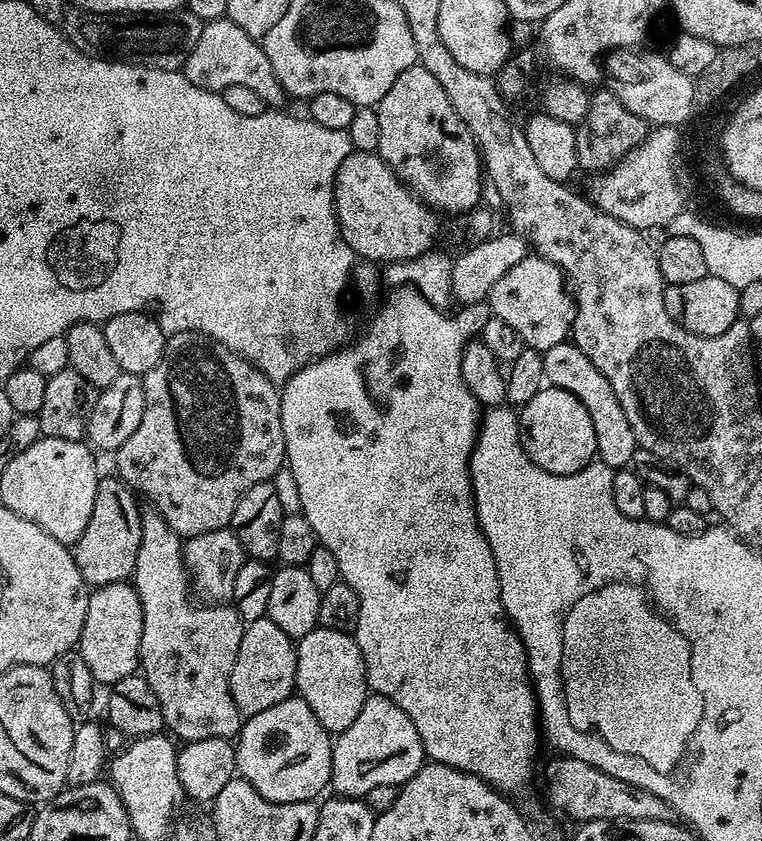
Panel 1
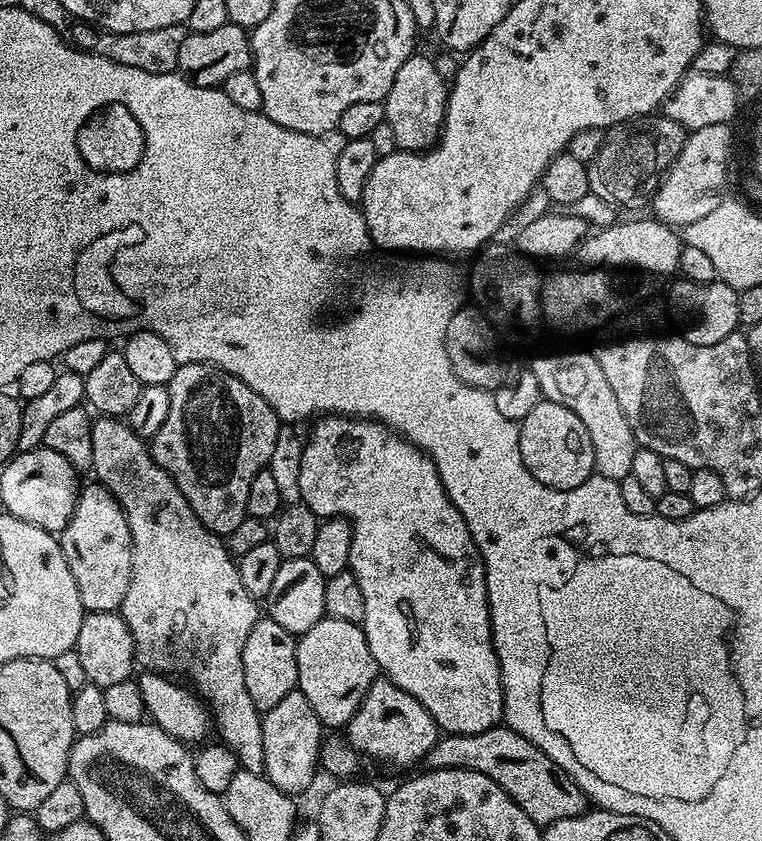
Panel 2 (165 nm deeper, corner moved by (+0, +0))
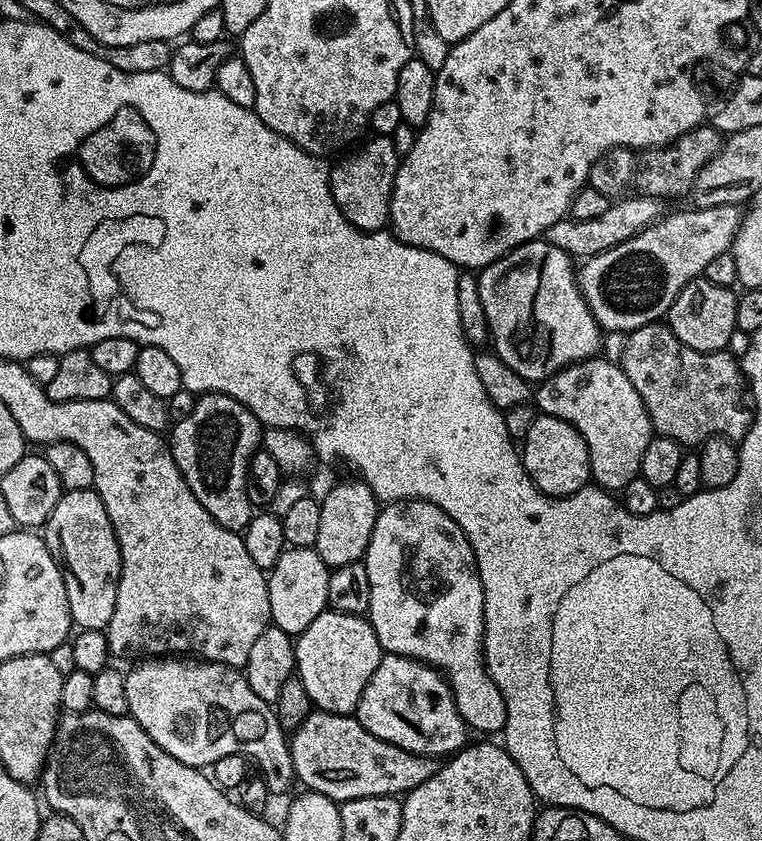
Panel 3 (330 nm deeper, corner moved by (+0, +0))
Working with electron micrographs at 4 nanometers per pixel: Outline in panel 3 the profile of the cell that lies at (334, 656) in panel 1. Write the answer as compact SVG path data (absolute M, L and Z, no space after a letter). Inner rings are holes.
M325 610L306 626L306 630L295 637L296 645L296 671L295 675L306 686L306 694L312 700L313 705L321 712L337 712L343 716L355 713L358 702L362 698L362 690L370 682L374 670L378 670L378 662L382 655L382 649L378 638L374 634L371 624L364 616L351 616Z

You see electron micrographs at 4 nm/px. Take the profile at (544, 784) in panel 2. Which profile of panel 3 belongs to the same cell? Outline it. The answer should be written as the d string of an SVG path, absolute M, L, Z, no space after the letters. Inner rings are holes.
M313 710L303 722L294 729L290 736L295 779L309 792L317 792L337 802L370 798L371 796L403 797L413 792L426 778L430 778L440 769L441 761L435 756L410 754L382 738L374 738L366 726L362 726L355 715L343 716L337 712Z

